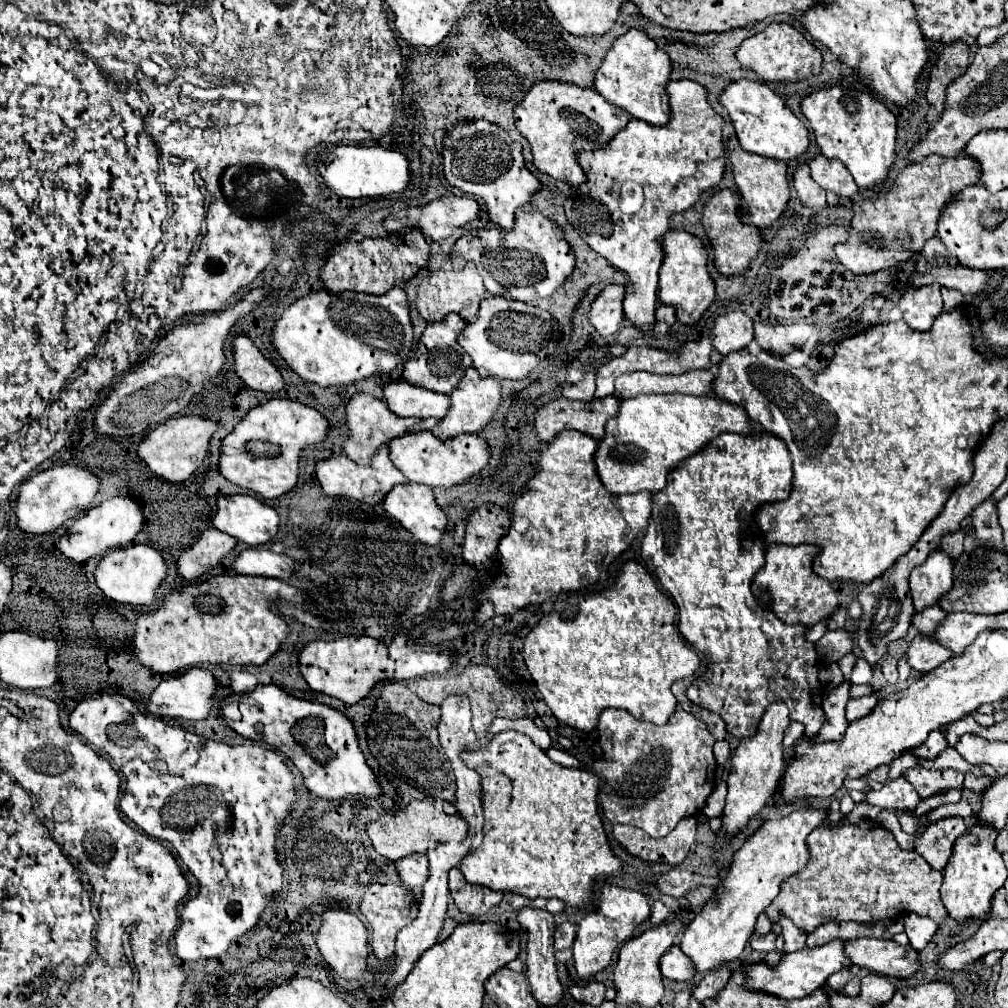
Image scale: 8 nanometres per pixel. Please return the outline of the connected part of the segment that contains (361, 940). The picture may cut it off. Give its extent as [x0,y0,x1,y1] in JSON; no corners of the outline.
[317,909,367,979]

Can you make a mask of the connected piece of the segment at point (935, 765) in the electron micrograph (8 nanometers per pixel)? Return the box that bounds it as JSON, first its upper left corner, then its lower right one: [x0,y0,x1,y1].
[919,747,985,777]

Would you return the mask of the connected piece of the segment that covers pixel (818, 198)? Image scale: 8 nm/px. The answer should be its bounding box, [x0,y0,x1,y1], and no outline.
[793,163,827,211]

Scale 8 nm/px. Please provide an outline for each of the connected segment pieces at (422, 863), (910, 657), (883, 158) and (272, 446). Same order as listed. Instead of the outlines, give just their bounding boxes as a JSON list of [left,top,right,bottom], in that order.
[[395,853,427,887],[907,635,949,673],[801,85,897,189],[219,399,329,499]]

